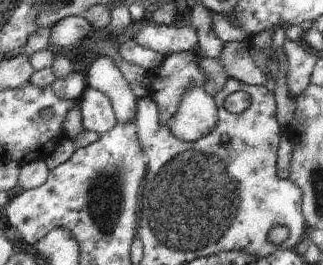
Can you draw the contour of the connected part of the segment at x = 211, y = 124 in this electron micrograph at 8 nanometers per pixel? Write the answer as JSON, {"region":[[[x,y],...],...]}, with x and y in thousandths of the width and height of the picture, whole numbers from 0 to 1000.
{"region":[[[601,325],[567,355],[554,408],[523,464],[542,521],[598,536],[644,509],[672,468],[672,396],[628,328]]]}

